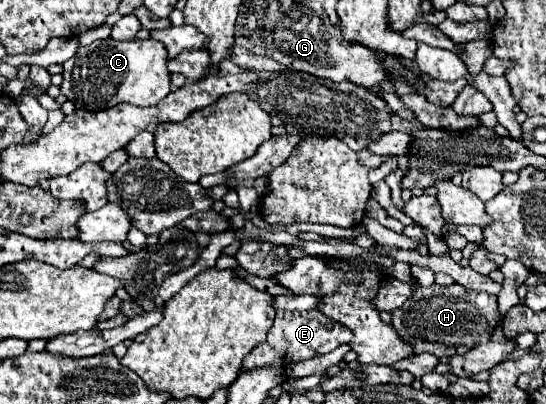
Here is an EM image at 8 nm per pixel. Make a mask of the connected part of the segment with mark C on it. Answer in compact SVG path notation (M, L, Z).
M113 38L95 40L89 46L81 46L73 58L63 62L63 84L61 94L67 96L77 108L85 110L103 110L121 102L129 102L135 106L157 106L171 92L171 74L167 70L167 50L161 42L155 40L131 40L119 42Z

